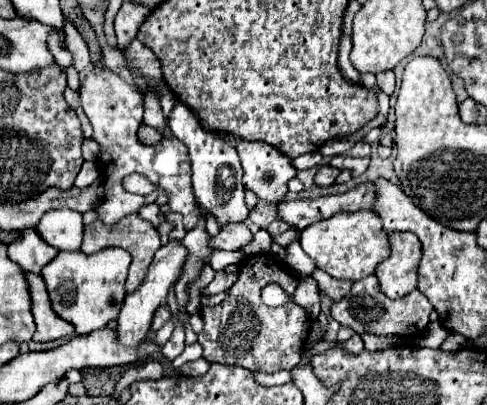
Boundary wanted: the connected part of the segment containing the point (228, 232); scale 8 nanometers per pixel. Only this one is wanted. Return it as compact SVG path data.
M238 223L238 225L228 225L226 229L222 227L222 231L216 237L212 237L212 247L224 251L238 251L250 241L252 241L250 229L244 223Z

